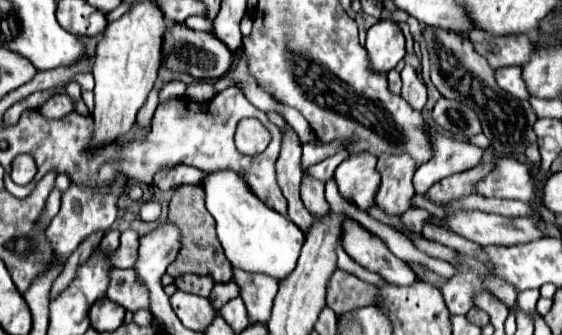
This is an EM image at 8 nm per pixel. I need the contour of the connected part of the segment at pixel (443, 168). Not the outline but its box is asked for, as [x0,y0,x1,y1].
[412,126,484,194]

